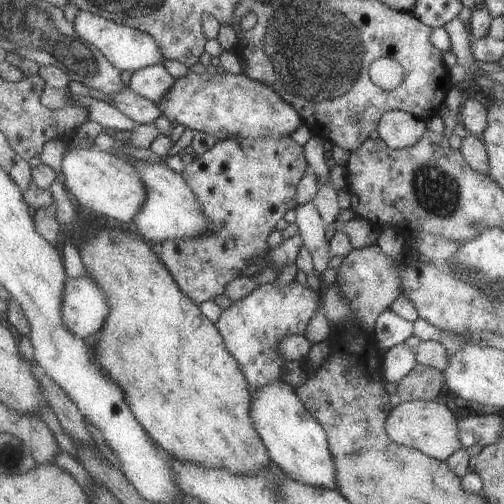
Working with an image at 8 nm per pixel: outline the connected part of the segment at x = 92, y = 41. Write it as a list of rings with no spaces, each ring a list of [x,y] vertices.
[[[83,10],[79,11],[73,22],[76,26],[76,31],[79,32],[79,36],[84,40],[85,44],[99,48],[111,61],[111,64],[114,64],[115,68],[118,68],[120,71],[129,70],[134,73],[142,68],[161,64],[165,61],[163,51],[159,48],[154,36],[149,36],[149,34],[139,29],[117,24],[114,20]]]

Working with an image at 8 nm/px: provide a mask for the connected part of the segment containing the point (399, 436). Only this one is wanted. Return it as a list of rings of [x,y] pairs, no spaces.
[[[416,400],[402,402],[391,412],[390,419],[387,420],[387,432],[397,444],[411,447],[424,452],[431,458],[447,462],[463,448],[462,437],[459,436],[460,418],[451,414],[451,408],[445,404],[428,400]]]

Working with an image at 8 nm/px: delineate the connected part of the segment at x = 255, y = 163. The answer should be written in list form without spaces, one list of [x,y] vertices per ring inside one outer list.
[[[292,136],[275,138],[241,138],[227,137],[218,141],[215,148],[202,155],[195,155],[193,161],[184,166],[183,178],[194,189],[195,196],[203,205],[207,218],[211,222],[211,232],[199,238],[183,238],[183,240],[165,240],[157,249],[170,269],[183,292],[187,293],[196,303],[215,300],[227,294],[227,286],[243,277],[241,272],[247,268],[251,258],[264,258],[269,250],[269,235],[275,226],[291,209],[299,205],[299,183],[311,169],[306,158],[306,149]]]

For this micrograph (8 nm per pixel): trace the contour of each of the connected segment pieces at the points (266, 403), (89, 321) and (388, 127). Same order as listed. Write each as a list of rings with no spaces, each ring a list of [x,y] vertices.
[[[277,380],[251,391],[254,395],[251,418],[267,445],[273,464],[299,482],[317,488],[337,489],[338,468],[331,454],[326,428],[311,416],[311,411],[307,410],[306,404],[299,398],[296,387]]]
[[[85,274],[77,278],[67,278],[65,298],[63,298],[63,320],[75,336],[91,340],[93,334],[97,334],[105,326],[110,312],[111,305],[110,300],[107,300],[107,294],[91,276]]]
[[[405,110],[385,112],[378,128],[379,138],[391,148],[403,149],[415,146],[427,132],[427,121]]]

